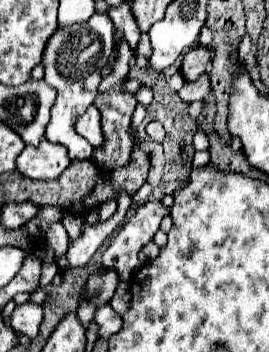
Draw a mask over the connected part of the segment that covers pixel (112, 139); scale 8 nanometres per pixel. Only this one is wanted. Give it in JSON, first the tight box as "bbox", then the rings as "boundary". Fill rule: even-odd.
{"bbox":[94,85,136,169],"boundary":[[[120,85],[94,99],[102,115],[104,141],[102,147],[94,147],[94,161],[104,169],[118,169],[128,163],[134,137],[130,135],[130,117],[136,107],[136,99],[130,93],[122,93]]]}

